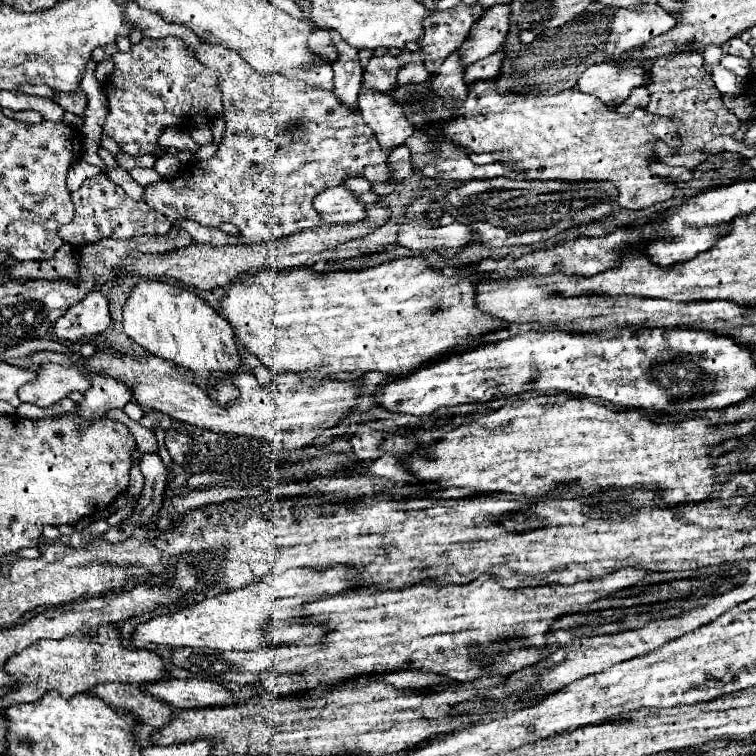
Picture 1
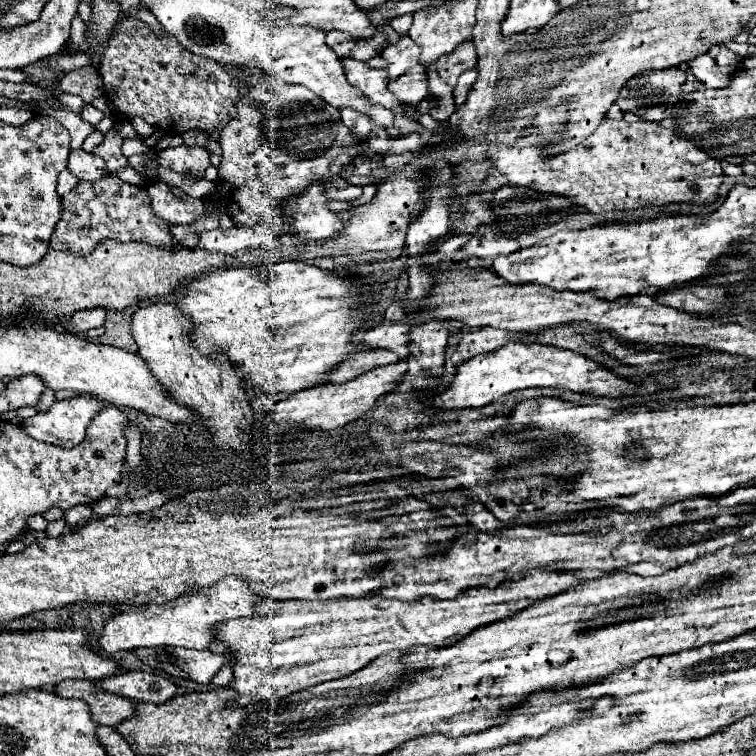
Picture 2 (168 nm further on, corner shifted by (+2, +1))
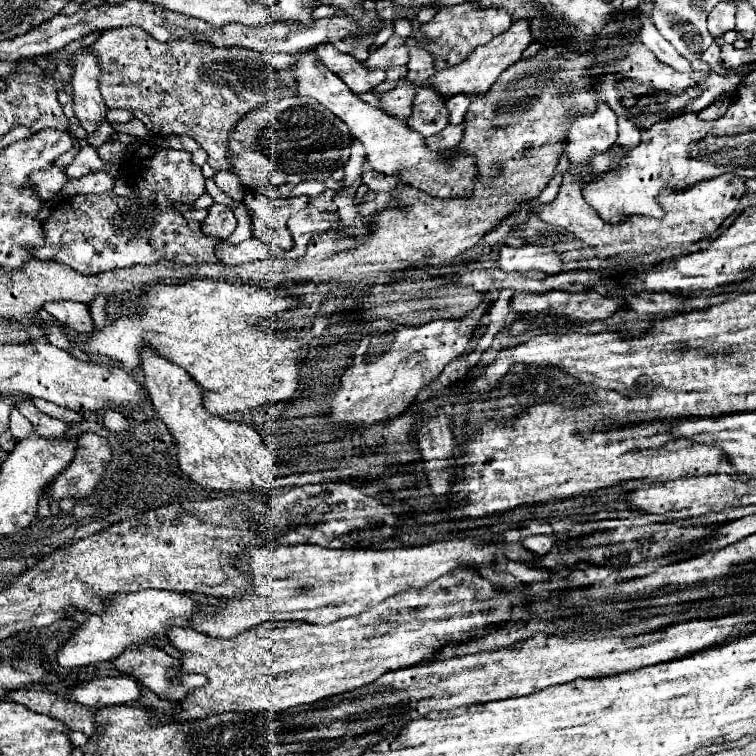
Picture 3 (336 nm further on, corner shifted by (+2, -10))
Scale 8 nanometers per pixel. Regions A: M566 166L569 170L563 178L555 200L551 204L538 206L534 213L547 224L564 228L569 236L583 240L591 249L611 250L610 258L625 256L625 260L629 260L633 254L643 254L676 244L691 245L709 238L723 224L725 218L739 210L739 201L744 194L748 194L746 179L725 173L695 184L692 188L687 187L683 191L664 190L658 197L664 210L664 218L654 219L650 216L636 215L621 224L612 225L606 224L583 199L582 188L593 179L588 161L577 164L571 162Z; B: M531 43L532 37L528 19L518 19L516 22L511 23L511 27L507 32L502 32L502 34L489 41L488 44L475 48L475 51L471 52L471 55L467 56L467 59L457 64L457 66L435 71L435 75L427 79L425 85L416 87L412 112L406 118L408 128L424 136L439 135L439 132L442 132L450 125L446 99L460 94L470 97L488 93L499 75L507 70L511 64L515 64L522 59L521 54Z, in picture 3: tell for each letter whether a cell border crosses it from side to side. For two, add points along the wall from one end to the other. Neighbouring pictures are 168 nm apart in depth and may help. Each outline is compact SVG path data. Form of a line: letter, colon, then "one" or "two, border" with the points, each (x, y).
A: one
B: two, border (425, 84), (435, 91), (445, 99)

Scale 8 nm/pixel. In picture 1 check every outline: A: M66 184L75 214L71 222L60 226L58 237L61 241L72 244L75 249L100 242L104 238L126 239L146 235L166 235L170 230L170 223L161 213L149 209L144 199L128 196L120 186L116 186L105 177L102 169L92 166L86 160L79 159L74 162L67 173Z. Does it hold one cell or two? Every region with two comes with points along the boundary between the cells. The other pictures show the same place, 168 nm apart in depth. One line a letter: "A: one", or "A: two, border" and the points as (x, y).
A: two, border (101, 173), (89, 177), (70, 192)

